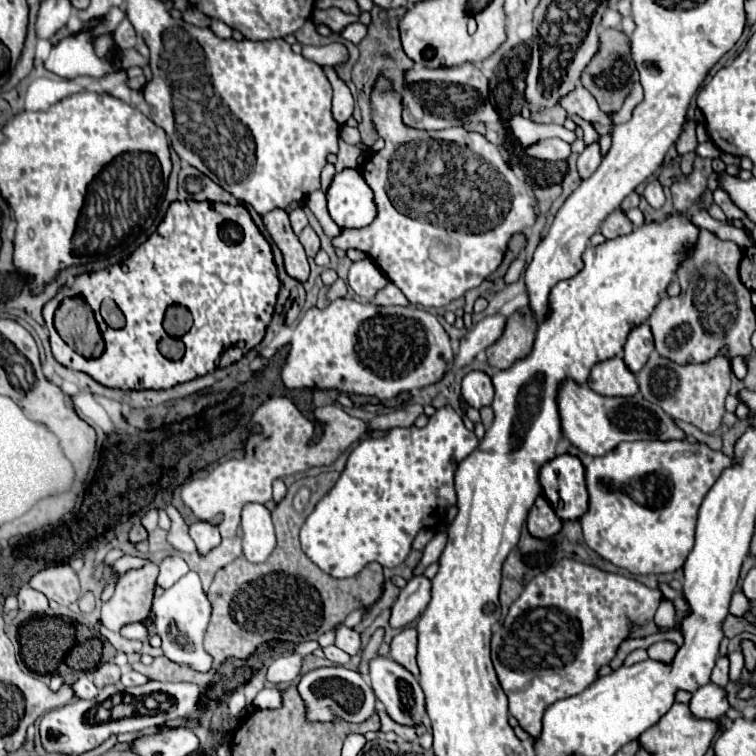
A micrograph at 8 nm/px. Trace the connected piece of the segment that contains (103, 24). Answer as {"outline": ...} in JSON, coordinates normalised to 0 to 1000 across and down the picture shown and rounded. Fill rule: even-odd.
{"outline":[[[148,9],[148,12],[143,15],[143,20],[138,20],[138,28],[135,28],[135,22],[132,22],[132,25],[119,25],[119,28],[114,28],[114,30],[108,33],[111,41],[106,41],[106,44],[101,44],[101,46],[90,46],[90,49],[82,52],[74,62],[69,62],[69,70],[66,70],[66,75],[61,78],[61,83],[58,83],[61,91],[69,94],[69,97],[74,97],[74,99],[79,99],[79,102],[87,102],[87,104],[95,104],[95,102],[103,102],[103,99],[114,99],[114,102],[140,102],[140,99],[146,99],[146,97],[151,94],[148,86],[146,86],[146,83],[138,83],[138,81],[124,70],[122,54],[124,54],[127,49],[132,49],[132,46],[146,46],[164,22],[167,22],[164,15],[159,15],[156,9]]]}

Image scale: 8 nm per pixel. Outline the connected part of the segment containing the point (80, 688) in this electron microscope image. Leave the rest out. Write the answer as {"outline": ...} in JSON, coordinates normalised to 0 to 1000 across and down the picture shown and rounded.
{"outline":[[[119,888],[101,889],[101,901],[93,903],[98,922],[103,925],[124,925],[130,919],[130,911],[122,903]]]}

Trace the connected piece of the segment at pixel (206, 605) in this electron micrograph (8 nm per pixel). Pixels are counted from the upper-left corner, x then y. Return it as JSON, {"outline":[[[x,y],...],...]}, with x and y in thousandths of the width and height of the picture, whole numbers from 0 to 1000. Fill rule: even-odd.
{"outline":[[[251,755],[249,761],[243,761],[230,776],[220,779],[212,790],[204,792],[201,800],[201,811],[206,813],[204,824],[206,824],[206,835],[214,845],[214,864],[220,872],[225,872],[228,877],[235,880],[246,880],[254,888],[265,888],[265,890],[275,890],[280,885],[280,866],[275,866],[270,861],[270,835],[275,832],[275,819],[280,813],[280,800],[267,779],[265,763]],[[228,829],[233,829],[233,835],[243,837],[249,843],[249,856],[235,856],[233,851],[233,840],[225,835]]]}

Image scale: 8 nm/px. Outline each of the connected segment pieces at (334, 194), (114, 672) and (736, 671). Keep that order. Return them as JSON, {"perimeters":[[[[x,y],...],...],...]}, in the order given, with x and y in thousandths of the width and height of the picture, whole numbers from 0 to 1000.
{"perimeters":[[[[474,224],[444,229],[431,261],[437,287],[450,303],[479,303],[497,290],[495,255]]],[[[135,877],[130,885],[122,888],[124,903],[130,911],[135,911],[143,903],[156,903],[159,901],[159,885],[151,877]]],[[[970,862],[963,866],[964,872],[964,897],[976,901],[980,888],[984,884],[984,869],[980,862]]]]}

